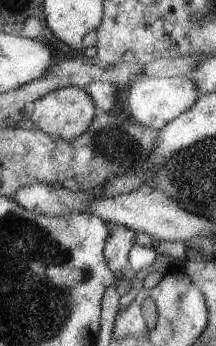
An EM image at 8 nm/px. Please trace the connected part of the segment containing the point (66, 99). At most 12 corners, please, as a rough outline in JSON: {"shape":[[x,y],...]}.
{"shape":[[80,87],[35,100],[30,118],[53,139],[74,140],[95,119]]}

